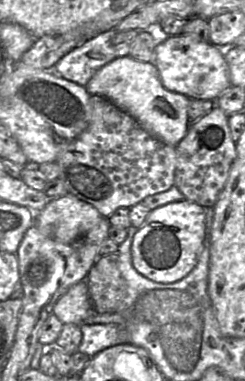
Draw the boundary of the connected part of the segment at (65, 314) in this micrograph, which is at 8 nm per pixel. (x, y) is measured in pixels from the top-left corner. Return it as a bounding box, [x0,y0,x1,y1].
[52,281,95,326]

